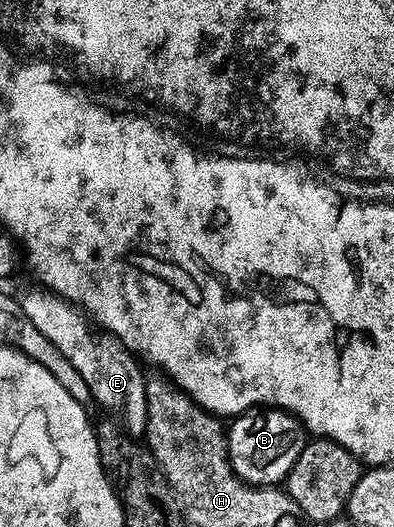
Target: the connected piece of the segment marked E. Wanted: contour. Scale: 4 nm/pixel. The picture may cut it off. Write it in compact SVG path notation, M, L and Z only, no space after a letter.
M37 289L28 291L18 300L25 314L23 317L53 342L66 358L70 358L71 365L82 378L86 378L86 384L90 386L97 405L118 410L122 414L120 418L124 427L132 435L145 431L148 426L148 399L145 392L147 379L137 364L137 357L119 339L101 330L75 303L51 289Z

